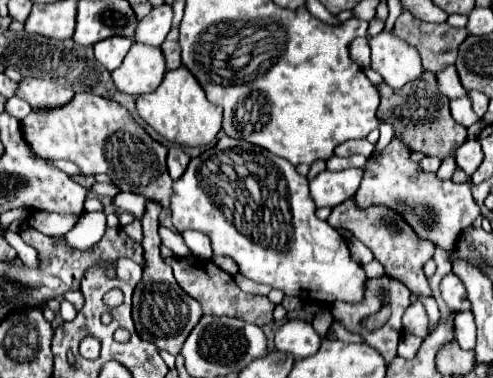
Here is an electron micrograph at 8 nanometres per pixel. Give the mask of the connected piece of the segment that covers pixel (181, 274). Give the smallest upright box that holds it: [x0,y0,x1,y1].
[165,256,275,326]

